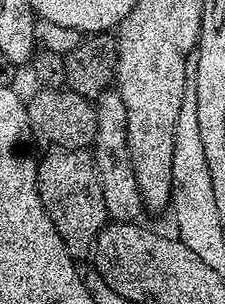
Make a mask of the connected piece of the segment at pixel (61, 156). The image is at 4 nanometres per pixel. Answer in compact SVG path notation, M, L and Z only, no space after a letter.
M61 147L49 151L37 163L37 190L43 199L55 231L63 239L74 259L90 256L97 244L97 237L107 224L107 214L103 203L103 187L99 183L97 167L93 164L92 152L81 147Z

